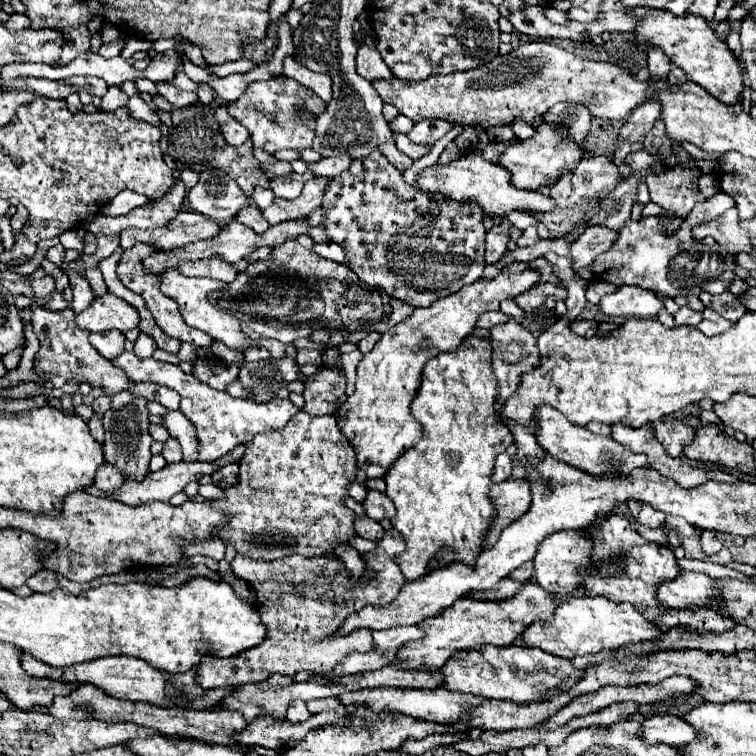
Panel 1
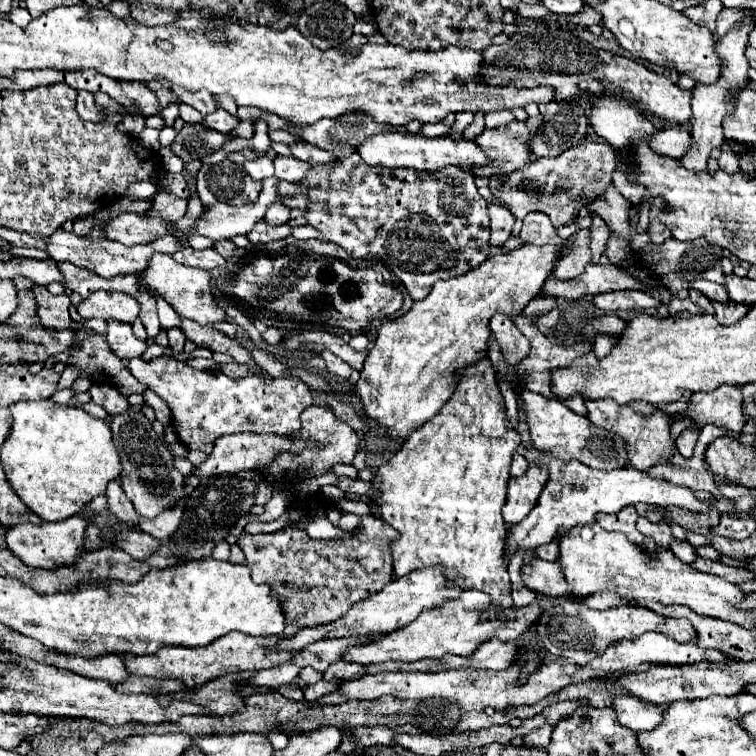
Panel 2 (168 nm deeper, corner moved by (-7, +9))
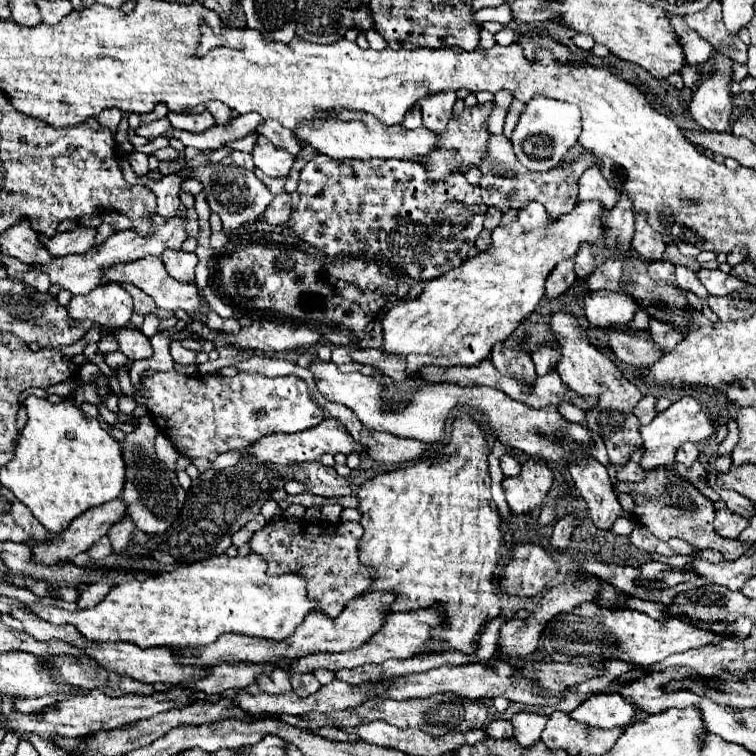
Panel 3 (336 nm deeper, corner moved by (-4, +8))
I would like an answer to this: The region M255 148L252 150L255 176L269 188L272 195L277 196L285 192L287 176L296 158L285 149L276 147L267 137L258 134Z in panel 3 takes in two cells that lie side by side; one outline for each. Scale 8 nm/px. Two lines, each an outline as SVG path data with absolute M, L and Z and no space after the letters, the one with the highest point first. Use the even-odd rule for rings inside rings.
M258 134L255 148L252 150L254 165L269 177L289 175L296 158L285 149L276 147L267 137Z
M259 169L255 170L255 176L269 188L272 195L277 196L285 192L285 183L287 183L287 176L285 177L269 177Z

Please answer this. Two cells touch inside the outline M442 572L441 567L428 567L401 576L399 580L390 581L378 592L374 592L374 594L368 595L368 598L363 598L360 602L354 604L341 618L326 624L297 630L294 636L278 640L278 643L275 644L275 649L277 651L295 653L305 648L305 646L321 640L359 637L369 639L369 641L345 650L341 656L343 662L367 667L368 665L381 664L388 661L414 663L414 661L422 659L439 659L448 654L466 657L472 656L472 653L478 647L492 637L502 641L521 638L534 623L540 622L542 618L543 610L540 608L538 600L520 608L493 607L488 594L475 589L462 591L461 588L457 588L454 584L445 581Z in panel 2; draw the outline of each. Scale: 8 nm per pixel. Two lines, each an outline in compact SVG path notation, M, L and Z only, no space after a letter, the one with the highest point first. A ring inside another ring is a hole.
M428 567L401 576L399 580L390 581L378 592L374 592L374 594L368 595L368 598L363 598L360 602L354 604L341 618L326 624L297 630L294 636L278 640L278 643L275 644L275 649L295 653L305 648L305 646L321 640L346 637L371 640L380 635L394 632L394 630L402 628L415 620L424 609L434 608L444 603L445 600L457 598L462 594L461 588L457 588L454 584L445 581L442 572L441 567Z
M475 589L464 590L457 598L445 600L434 608L424 609L418 617L402 628L389 634L383 634L345 650L343 662L355 663L367 667L388 661L414 663L422 659L439 659L453 654L472 656L484 642L495 637L502 641L521 638L530 627L540 622L543 610L538 600L524 607L493 607L491 598L485 592Z

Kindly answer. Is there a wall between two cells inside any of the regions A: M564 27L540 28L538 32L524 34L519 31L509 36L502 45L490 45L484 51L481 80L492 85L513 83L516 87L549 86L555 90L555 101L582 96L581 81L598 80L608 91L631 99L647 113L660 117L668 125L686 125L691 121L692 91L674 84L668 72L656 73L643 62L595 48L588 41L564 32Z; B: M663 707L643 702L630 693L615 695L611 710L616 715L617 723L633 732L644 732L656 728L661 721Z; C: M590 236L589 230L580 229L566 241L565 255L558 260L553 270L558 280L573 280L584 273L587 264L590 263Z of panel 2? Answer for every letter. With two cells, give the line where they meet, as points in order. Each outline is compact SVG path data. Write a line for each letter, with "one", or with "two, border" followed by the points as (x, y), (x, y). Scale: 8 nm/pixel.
A: one
B: one
C: one

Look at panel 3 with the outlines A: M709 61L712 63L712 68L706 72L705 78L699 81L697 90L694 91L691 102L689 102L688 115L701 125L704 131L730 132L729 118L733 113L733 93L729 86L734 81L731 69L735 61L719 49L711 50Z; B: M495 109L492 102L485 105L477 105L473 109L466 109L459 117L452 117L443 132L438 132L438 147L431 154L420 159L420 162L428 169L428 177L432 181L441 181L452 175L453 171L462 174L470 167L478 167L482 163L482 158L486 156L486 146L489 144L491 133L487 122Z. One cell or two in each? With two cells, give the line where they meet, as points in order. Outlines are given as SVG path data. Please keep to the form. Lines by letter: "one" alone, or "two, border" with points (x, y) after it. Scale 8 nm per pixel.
A: one
B: one

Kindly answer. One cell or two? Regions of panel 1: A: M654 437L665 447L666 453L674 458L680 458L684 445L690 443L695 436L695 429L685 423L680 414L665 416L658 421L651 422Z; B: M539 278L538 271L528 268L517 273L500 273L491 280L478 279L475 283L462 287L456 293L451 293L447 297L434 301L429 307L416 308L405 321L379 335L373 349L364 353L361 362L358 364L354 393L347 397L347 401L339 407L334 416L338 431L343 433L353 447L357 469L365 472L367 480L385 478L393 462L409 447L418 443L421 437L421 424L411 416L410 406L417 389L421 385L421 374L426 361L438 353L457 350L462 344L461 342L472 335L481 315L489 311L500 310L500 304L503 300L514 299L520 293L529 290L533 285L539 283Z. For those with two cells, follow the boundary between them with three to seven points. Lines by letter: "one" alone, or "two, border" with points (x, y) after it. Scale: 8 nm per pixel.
A: one
B: one

